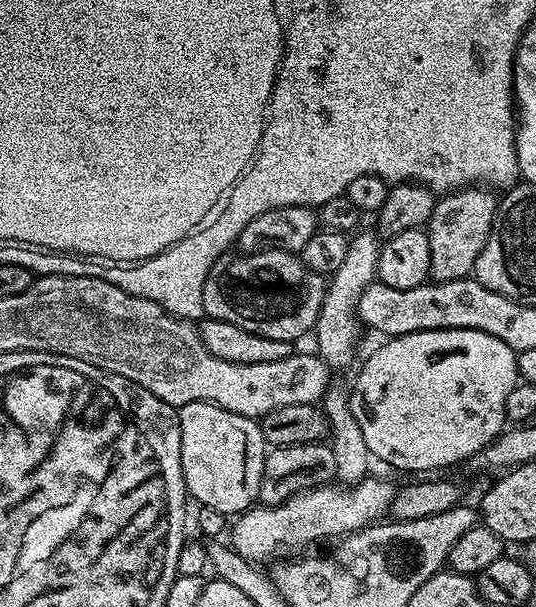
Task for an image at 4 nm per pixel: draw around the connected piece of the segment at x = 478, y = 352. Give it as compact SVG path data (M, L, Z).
M428 330L427 332L415 332L404 334L398 338L389 338L365 363L353 382L353 390L349 394L349 407L359 420L359 428L363 428L363 440L367 440L367 448L374 459L386 462L397 470L433 470L429 472L441 472L444 466L453 466L456 462L468 463L469 459L476 456L480 450L484 450L506 425L505 405L507 396L513 391L519 379L517 377L517 354L503 340L491 336L487 332L478 330Z

